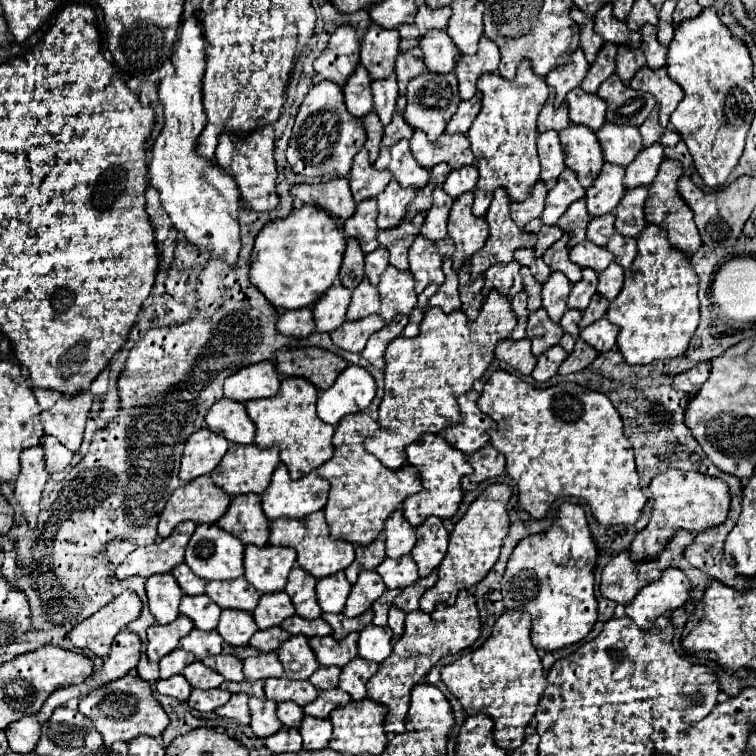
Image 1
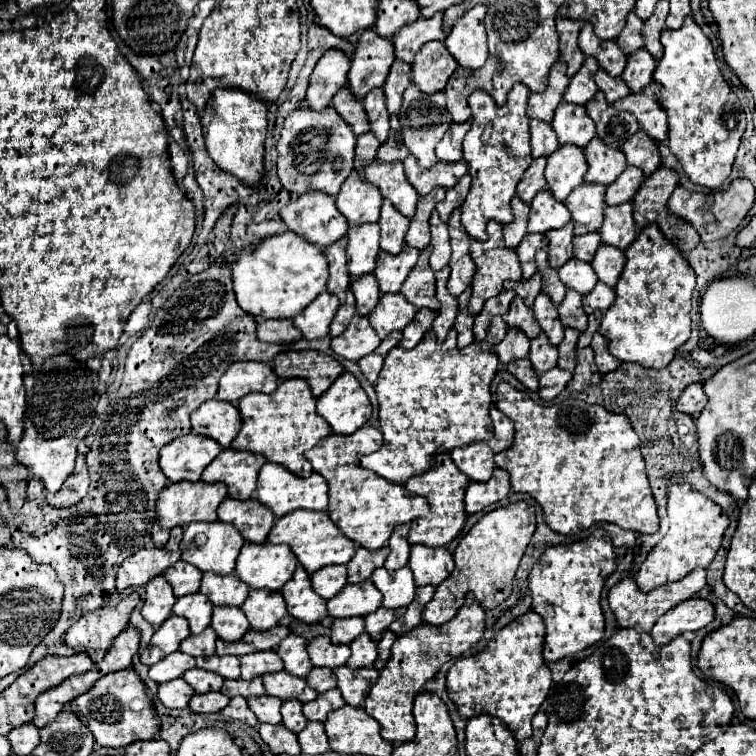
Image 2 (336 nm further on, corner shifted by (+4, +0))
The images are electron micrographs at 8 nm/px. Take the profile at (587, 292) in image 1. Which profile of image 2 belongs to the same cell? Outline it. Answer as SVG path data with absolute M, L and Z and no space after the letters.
M568 289L564 301L558 307L558 315L560 315L560 323L564 327L572 327L578 331L586 329L586 313L582 309L582 295Z

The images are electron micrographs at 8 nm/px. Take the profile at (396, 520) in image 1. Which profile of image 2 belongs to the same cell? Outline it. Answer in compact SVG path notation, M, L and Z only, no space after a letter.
M404 523L400 527L394 529L388 547L390 547L390 555L384 563L384 567L388 567L390 571L396 571L400 567L406 567L408 557L410 557L410 543L408 543L408 533L410 533L410 523Z

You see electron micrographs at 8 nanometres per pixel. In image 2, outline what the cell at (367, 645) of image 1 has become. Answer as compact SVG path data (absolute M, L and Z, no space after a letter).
M360 633L360 637L356 637L356 641L350 643L352 655L346 661L346 665L350 669L360 669L360 667L372 667L372 663L378 657L378 649L376 643L370 639L368 633Z

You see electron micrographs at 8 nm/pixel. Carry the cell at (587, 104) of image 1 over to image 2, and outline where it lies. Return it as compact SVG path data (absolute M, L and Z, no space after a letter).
M572 103L558 105L552 129L560 145L576 145L580 149L584 149L596 135L596 127L592 125L592 119L586 115L586 109Z

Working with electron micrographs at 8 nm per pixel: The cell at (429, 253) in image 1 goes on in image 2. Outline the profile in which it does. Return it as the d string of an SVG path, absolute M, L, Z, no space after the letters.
M414 267L408 275L408 279L402 283L400 293L418 309L428 307L428 309L438 309L436 293L434 293L434 273L430 267L418 269Z

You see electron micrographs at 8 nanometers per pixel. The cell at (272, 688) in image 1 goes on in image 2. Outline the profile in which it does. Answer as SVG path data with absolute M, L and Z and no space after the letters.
M278 671L278 673L266 673L264 677L264 687L266 687L266 695L278 697L282 701L286 699L298 699L302 703L312 701L318 693L314 689L308 687L308 683L300 677L294 677L286 671Z

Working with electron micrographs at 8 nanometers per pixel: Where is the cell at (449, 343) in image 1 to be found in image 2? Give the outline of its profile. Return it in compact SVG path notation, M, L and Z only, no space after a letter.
M494 317L486 339L458 349L454 341L454 329L444 343L436 343L432 331L410 351L394 347L386 355L384 369L376 381L376 395L380 405L380 429L384 433L384 445L366 457L360 457L360 465L378 473L380 477L406 485L416 473L424 473L432 465L436 453L450 453L456 447L468 443L488 441L492 437L490 419L490 383L498 371L498 357L492 347L498 345L508 333L508 325L502 317Z

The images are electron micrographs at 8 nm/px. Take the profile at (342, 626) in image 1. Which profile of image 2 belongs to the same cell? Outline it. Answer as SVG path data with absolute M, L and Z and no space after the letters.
M348 617L348 619L334 619L332 623L330 639L332 643L348 645L352 643L362 631L364 631L364 619L362 617Z

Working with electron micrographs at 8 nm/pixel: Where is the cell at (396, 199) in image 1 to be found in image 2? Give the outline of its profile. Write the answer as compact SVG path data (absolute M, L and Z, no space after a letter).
M384 199L382 203L382 215L380 215L380 221L378 221L380 229L382 229L382 241L380 241L380 249L394 255L394 253L400 253L400 249L404 247L404 235L408 231L408 225L410 225L410 219L400 215L396 211L396 207Z

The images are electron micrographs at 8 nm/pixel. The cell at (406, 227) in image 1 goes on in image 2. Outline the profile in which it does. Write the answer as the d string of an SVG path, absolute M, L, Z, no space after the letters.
M404 245L404 249L398 255L388 255L380 251L374 269L380 293L398 293L400 285L412 271L412 265L416 265L416 259L418 259L418 249L412 249L408 245Z

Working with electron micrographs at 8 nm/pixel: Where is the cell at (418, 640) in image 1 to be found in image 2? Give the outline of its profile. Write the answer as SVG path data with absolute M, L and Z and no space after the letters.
M466 597L464 605L448 623L438 627L422 623L420 627L396 639L396 643L392 645L390 659L386 661L378 681L368 693L372 701L364 701L366 713L380 723L382 727L380 733L386 741L404 743L416 735L416 723L412 717L414 697L422 691L424 683L438 673L438 669L444 663L460 657L464 651L476 645L482 637L484 637L484 609L474 597Z

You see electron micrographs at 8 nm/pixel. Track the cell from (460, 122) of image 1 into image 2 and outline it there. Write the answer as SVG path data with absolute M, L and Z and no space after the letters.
M470 121L452 125L444 139L436 145L436 155L440 161L450 163L450 161L462 161L462 139L470 129Z

